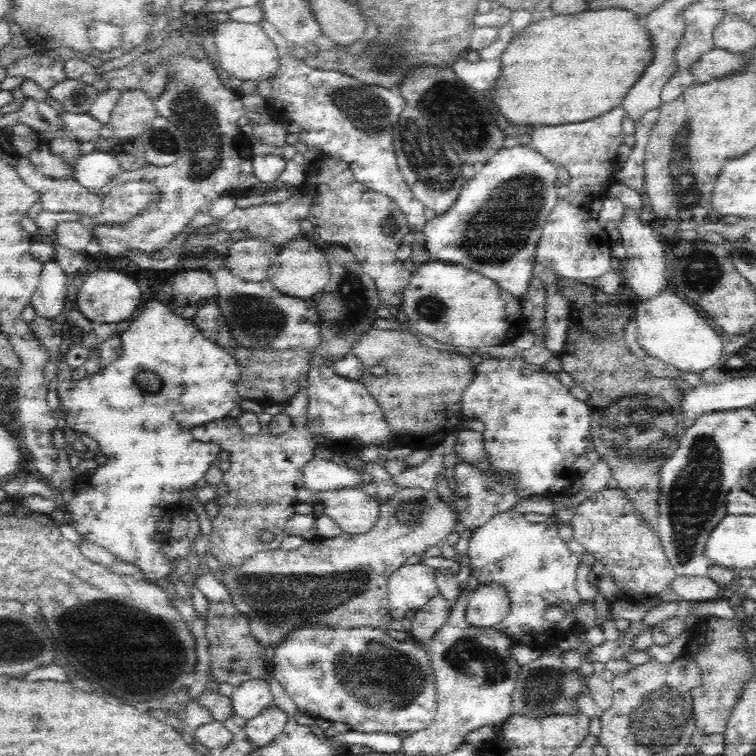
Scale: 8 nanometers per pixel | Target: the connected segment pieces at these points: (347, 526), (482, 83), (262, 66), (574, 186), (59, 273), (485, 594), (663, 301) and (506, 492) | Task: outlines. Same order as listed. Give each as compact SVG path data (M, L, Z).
M358 487L324 491L317 499L344 534L364 534L377 521L381 502Z
M501 58L492 60L482 60L474 64L468 63L466 59L458 59L452 66L457 78L464 82L470 89L477 92L490 92L488 88L492 88L500 76L500 68L502 68Z
M227 20L216 24L214 28L214 39L211 46L217 50L220 69L236 81L255 82L256 85L262 82L273 82L279 74L279 53L275 44L264 34L259 24L234 22Z
M618 105L606 112L606 114L598 115L597 118L588 120L587 122L562 124L560 126L540 126L540 128L534 128L528 134L530 136L530 142L528 144L534 150L540 151L540 154L543 154L556 167L563 166L566 170L569 170L571 179L567 186L570 188L570 192L581 194L588 199L606 195L607 188L615 182L613 177L618 171L616 152L618 152L618 148L620 148L623 142L621 121L624 117L623 107L622 105Z
M54 258L43 260L38 288L32 296L32 308L38 316L54 318L65 305L68 274Z
M478 584L468 595L467 619L476 626L496 627L511 612L511 599L502 584Z
M666 286L666 290L662 290L658 298L640 302L636 308L638 343L647 355L674 366L680 372L698 375L719 364L725 344L722 342L722 336L718 336L714 329L704 322L704 318L686 302L682 302L670 288Z
M488 357L485 361L476 362L474 378L467 386L467 389L464 390L460 405L463 417L466 419L482 420L482 422L484 422L484 429L481 435L484 443L485 457L487 458L487 464L489 464L485 469L480 469L476 463L462 459L454 467L454 480L457 484L454 490L454 503L457 506L459 521L464 524L464 528L471 530L472 533L481 526L484 526L489 520L492 520L496 514L513 511L516 506L518 506L522 500L526 500L526 498L532 498L532 496L544 496L544 498L546 498L548 495L548 493L546 493L546 484L548 484L548 486L554 486L554 484L556 484L556 488L558 488L558 476L564 476L564 478L568 478L569 480L575 480L581 476L581 474L574 470L572 464L574 464L574 461L580 454L585 454L584 448L589 446L588 434L590 434L591 412L587 402L573 397L570 391L568 391L568 388L564 387L558 378L556 378L555 373L546 373L540 369L540 366L527 364L520 359L490 359Z

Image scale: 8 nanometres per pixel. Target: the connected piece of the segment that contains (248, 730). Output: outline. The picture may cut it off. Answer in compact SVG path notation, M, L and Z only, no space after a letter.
M272 702L262 712L248 719L243 729L244 734L256 747L268 744L284 730L289 717L290 714Z

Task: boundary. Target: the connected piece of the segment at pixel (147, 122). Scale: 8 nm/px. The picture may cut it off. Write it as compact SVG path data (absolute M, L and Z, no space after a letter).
M142 90L126 91L123 92L120 100L114 106L107 125L114 131L115 138L122 140L139 139L144 130L150 128L157 116L154 102Z

